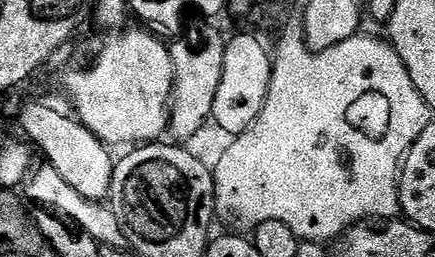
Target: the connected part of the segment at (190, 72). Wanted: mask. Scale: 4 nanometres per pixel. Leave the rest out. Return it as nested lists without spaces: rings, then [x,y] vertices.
[[[218,30],[208,33],[208,45],[204,49],[194,49],[180,41],[169,46],[174,65],[175,81],[172,87],[172,102],[169,104],[169,136],[180,143],[194,138],[212,116],[214,99],[222,79],[227,38]]]

